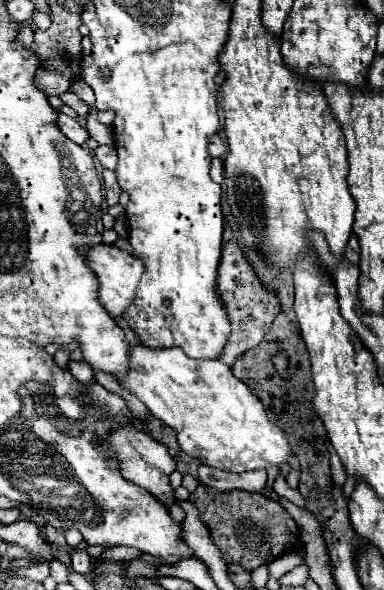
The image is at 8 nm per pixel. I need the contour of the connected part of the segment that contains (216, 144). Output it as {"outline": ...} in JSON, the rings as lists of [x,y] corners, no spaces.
{"outline":[[[212,135],[210,137],[210,147],[208,147],[212,157],[224,157],[226,155],[226,143],[222,141],[220,135]]]}

